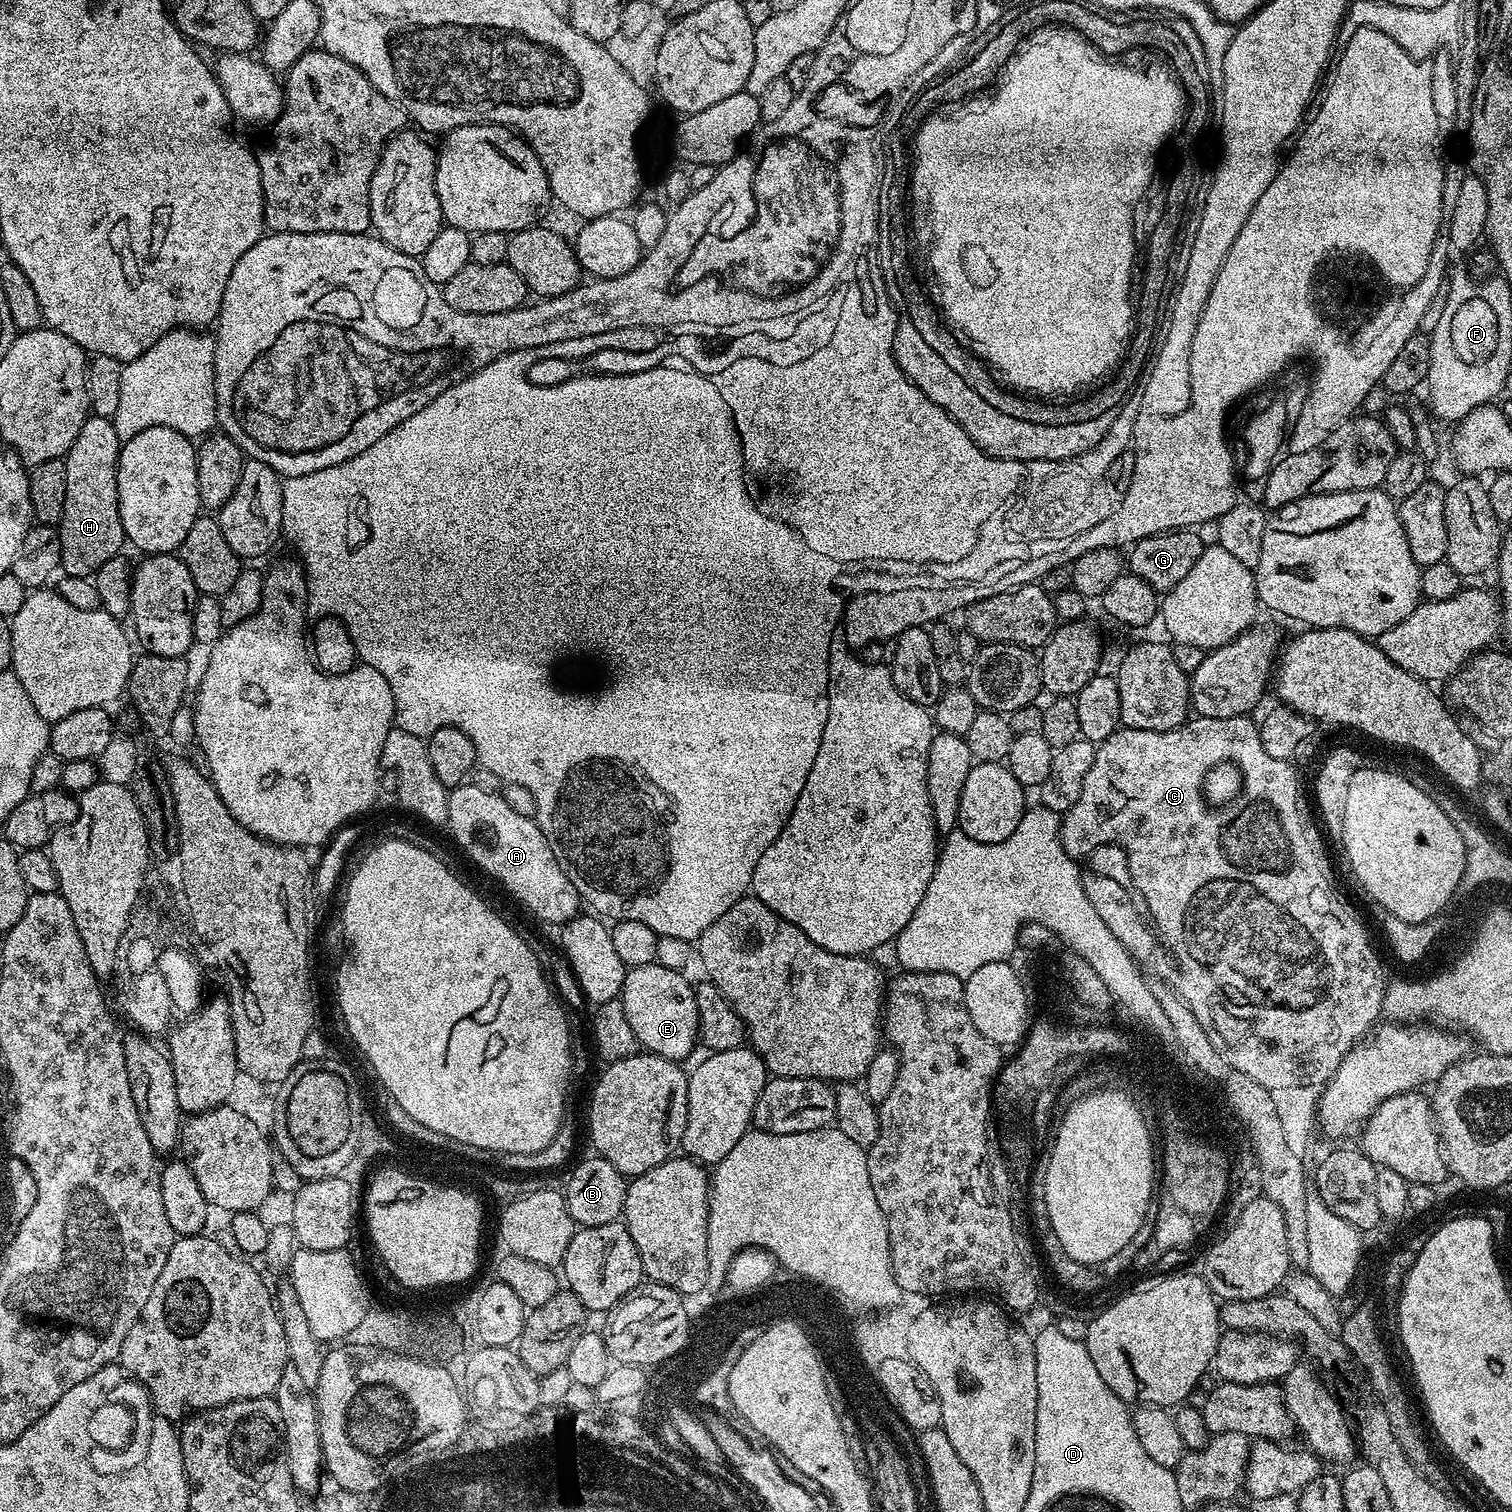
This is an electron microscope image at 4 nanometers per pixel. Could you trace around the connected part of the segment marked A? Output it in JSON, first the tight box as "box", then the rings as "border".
{"box":[447,782,582,926],"border":[[[465,782],[449,791],[447,831],[452,831],[456,844],[485,872],[493,876],[514,899],[525,904],[534,915],[548,924],[562,926],[581,911],[582,901],[570,878],[562,870],[558,858],[554,858],[554,850],[550,850],[550,842],[542,834],[531,815],[523,816],[508,800],[503,800],[496,792],[488,788],[479,788],[473,782]]]}

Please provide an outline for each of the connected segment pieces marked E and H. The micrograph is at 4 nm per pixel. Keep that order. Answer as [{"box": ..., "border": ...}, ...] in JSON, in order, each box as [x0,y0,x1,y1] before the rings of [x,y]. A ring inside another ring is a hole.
[{"box":[618,963,700,1062],"border":[[[657,963],[630,968],[625,971],[624,985],[618,997],[620,1004],[626,1010],[626,1022],[630,1022],[631,1028],[634,1029],[641,1049],[677,1062],[684,1062],[684,1059],[691,1054],[692,1047],[697,1047],[700,1035],[696,989],[691,983],[688,985],[684,975],[683,971],[675,972]]]},{"box":[58,415,126,577],"border":[[[89,415],[88,421],[78,430],[78,438],[74,438],[74,446],[62,457],[66,466],[66,506],[58,525],[60,533],[60,566],[63,575],[95,577],[96,572],[110,558],[121,555],[125,547],[126,537],[120,521],[118,506],[118,458],[122,441],[114,430],[111,419],[106,416]]]}]

